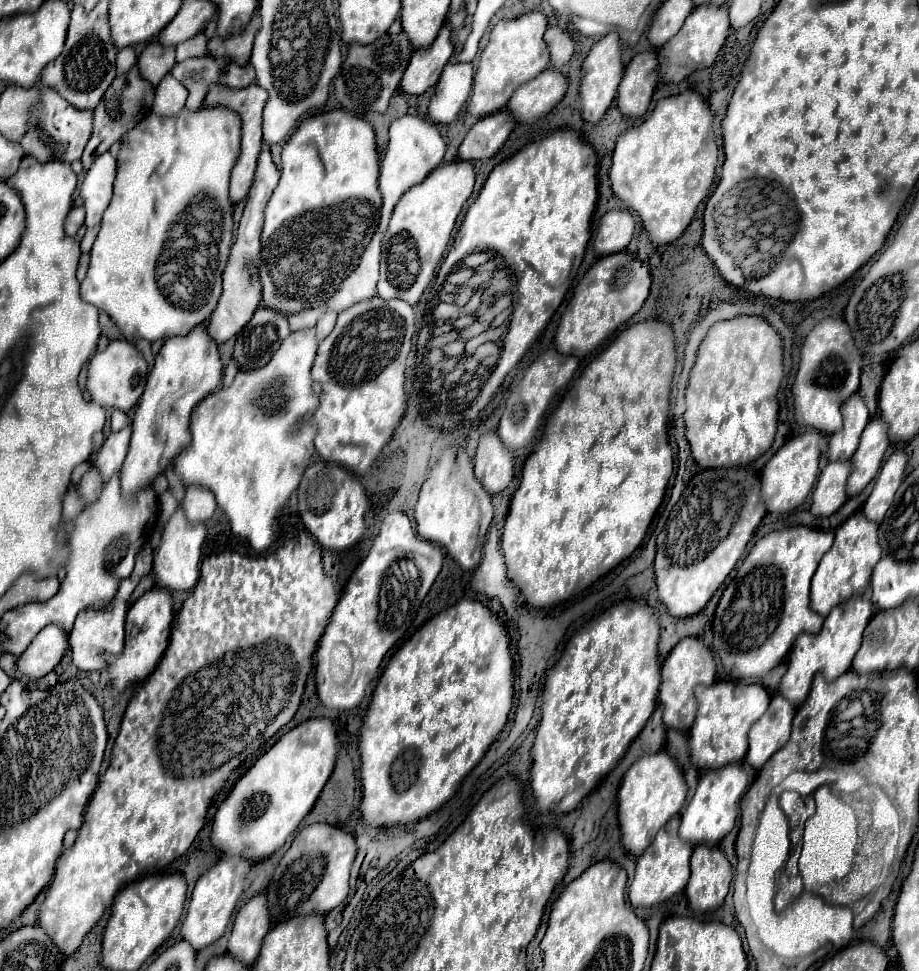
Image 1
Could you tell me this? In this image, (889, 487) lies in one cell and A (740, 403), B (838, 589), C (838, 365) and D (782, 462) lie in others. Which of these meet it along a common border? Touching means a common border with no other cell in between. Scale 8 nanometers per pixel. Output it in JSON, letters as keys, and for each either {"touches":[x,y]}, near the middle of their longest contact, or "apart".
{"A":"apart","B":{"touches":[867,517]},"C":"apart","D":"apart"}

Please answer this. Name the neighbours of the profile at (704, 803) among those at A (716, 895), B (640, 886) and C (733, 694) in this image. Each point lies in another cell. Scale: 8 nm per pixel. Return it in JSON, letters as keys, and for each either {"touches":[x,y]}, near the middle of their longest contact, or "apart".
{"A":{"touches":[705,844]},"B":{"touches":[681,836]},"C":{"touches":[721,765]}}

